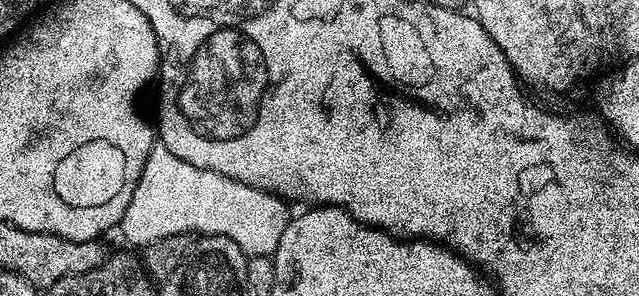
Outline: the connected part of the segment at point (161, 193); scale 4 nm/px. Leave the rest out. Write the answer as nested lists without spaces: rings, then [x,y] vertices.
[[[158,143],[144,163],[144,171],[136,183],[136,191],[132,191],[132,199],[122,216],[120,232],[126,236],[128,244],[139,247],[181,233],[227,236],[239,245],[248,258],[254,256],[273,258],[274,252],[280,247],[280,235],[284,235],[284,227],[288,227],[292,216],[292,210],[289,208],[291,209],[291,206],[283,198],[273,193],[248,187],[248,183],[228,179],[216,171],[192,167],[192,163],[184,163],[184,159],[176,159],[176,155],[168,151],[168,147]]]

